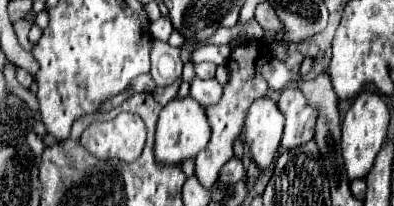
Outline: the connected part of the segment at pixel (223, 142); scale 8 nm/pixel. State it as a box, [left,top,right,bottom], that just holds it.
[195,40,273,188]

